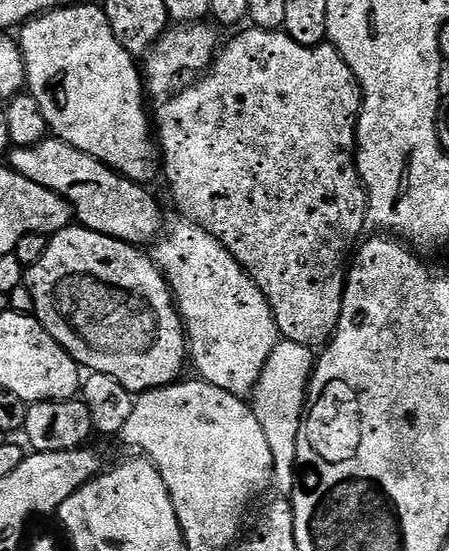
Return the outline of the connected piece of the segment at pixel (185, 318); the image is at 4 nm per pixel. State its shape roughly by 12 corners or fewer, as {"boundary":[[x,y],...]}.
{"boundary":[[203,226],[153,243],[199,379],[251,397],[272,308]]}

